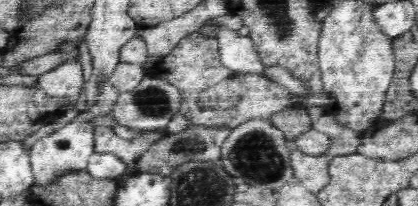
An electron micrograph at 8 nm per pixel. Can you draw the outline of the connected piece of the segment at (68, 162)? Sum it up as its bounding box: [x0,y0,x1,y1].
[29,83,119,189]

